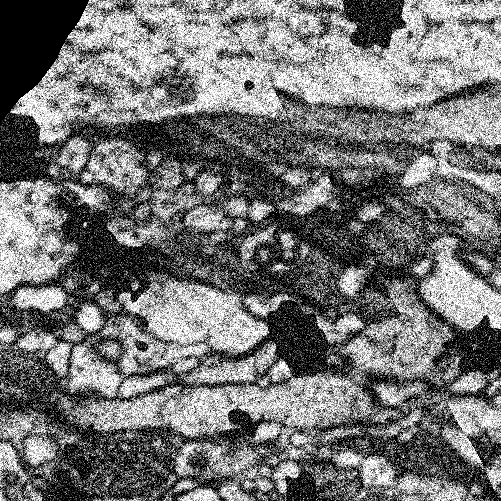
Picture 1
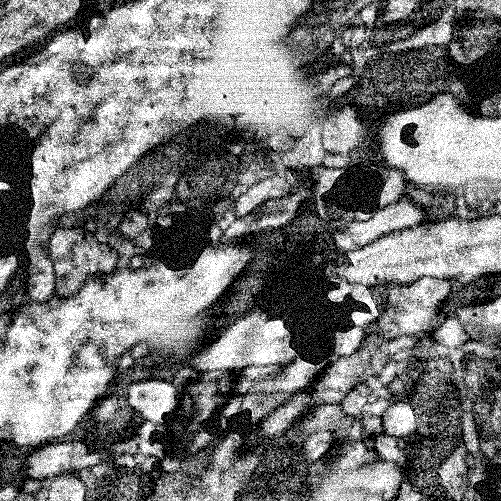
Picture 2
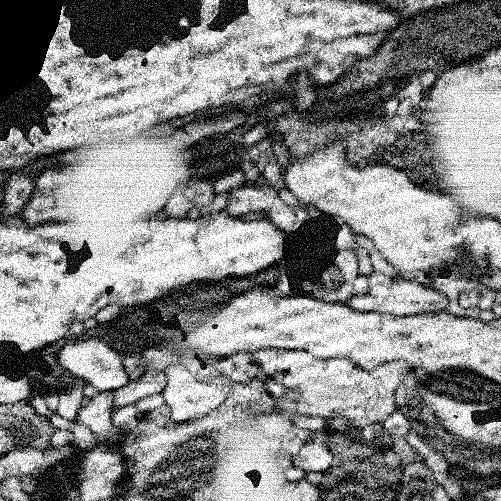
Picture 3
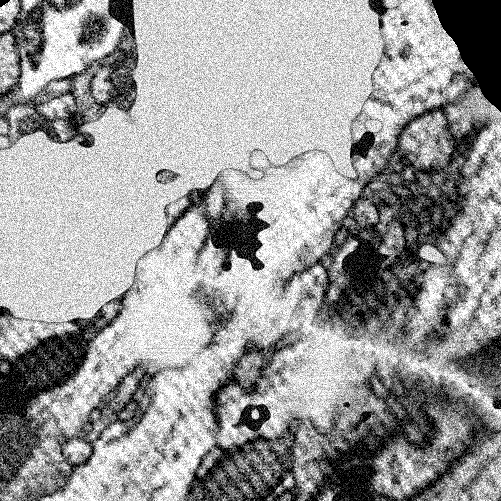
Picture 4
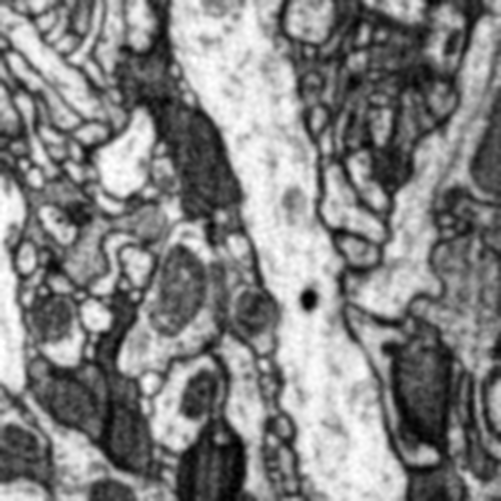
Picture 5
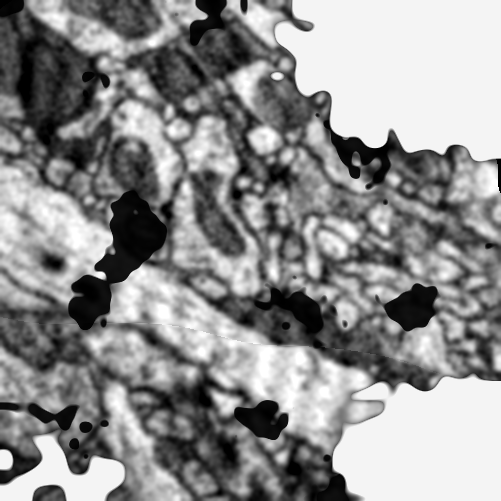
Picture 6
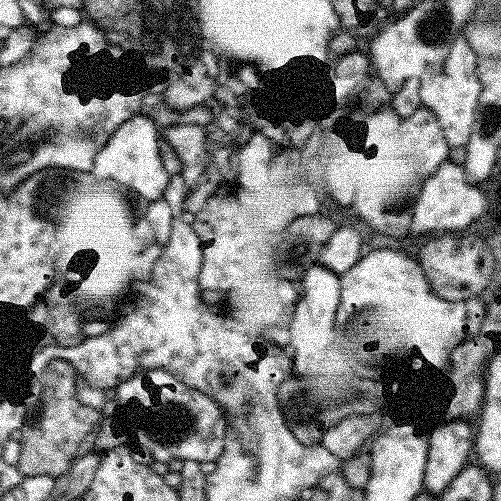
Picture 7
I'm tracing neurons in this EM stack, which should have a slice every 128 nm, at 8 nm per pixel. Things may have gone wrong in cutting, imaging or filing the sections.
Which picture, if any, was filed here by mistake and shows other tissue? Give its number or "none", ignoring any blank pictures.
7

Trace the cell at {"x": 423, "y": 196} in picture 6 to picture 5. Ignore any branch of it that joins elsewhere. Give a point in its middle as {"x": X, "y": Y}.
{"x": 18, "y": 146}

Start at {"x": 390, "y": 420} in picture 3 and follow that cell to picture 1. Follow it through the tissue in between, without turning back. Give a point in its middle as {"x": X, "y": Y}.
{"x": 377, "y": 471}

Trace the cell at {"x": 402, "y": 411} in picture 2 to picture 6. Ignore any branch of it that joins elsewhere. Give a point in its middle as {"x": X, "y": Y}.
{"x": 263, "y": 139}

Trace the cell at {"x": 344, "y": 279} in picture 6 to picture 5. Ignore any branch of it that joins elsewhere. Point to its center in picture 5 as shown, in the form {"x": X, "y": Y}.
{"x": 117, "y": 117}

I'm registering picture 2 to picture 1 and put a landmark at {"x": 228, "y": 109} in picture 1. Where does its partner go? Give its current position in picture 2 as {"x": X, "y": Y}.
{"x": 142, "y": 150}

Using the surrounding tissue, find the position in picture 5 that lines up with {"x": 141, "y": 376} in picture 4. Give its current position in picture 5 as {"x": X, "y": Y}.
{"x": 272, "y": 404}

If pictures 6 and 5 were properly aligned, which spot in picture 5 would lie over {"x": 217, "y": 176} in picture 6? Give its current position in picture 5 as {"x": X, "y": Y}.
{"x": 156, "y": 317}

